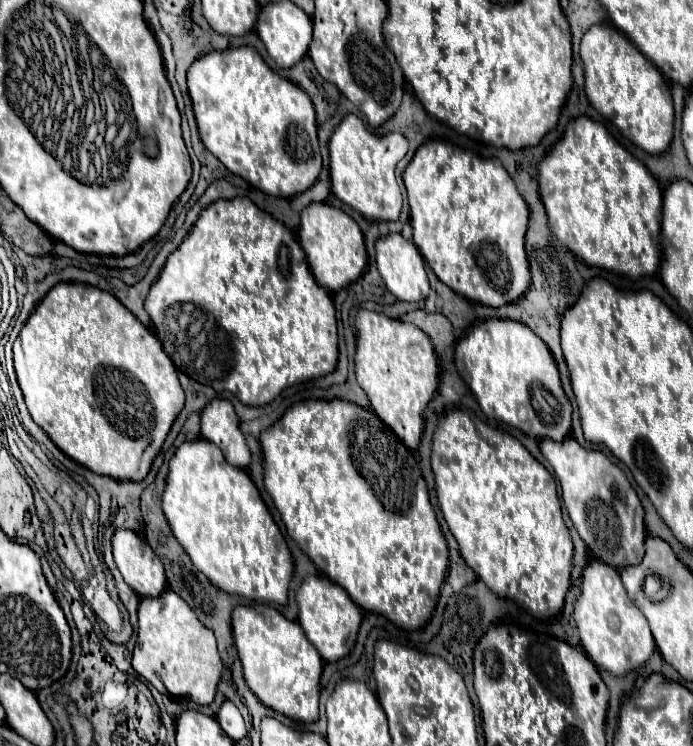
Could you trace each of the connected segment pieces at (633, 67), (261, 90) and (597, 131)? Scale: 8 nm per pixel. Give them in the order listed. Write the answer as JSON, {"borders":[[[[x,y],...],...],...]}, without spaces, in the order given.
{"borders":[[[[596,24],[582,36],[580,54],[586,74],[584,90],[590,104],[610,118],[630,142],[648,154],[664,154],[674,134],[674,108],[668,82],[660,70],[622,32],[608,24]]],[[[242,46],[242,48],[228,48],[228,52],[210,52],[208,56],[202,56],[200,60],[196,60],[196,64],[192,64],[192,68],[188,68],[188,90],[190,90],[190,98],[192,98],[192,106],[194,106],[194,114],[198,120],[198,130],[200,130],[200,138],[204,142],[204,146],[234,174],[242,176],[246,182],[250,182],[254,188],[262,190],[264,194],[272,194],[272,196],[280,196],[280,198],[292,198],[296,194],[302,194],[304,190],[308,190],[320,176],[322,170],[322,158],[320,158],[320,148],[318,148],[318,136],[316,136],[316,114],[314,114],[314,104],[308,98],[308,94],[298,88],[296,84],[292,84],[286,78],[280,78],[272,68],[266,66],[266,62],[260,58],[260,54],[250,48],[250,46]]],[[[578,116],[568,124],[562,144],[540,162],[540,196],[554,236],[588,266],[604,268],[628,278],[650,276],[656,272],[662,258],[658,248],[662,190],[646,166],[622,148],[600,122],[594,122],[588,116]]]]}

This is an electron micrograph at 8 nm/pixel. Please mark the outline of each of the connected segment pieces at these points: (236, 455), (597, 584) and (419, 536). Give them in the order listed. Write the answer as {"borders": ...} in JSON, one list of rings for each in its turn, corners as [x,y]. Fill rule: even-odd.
{"borders":[[[[212,400],[202,412],[202,436],[210,442],[214,442],[222,452],[224,452],[224,458],[238,466],[238,468],[246,468],[250,464],[250,450],[248,450],[248,444],[246,444],[246,438],[240,430],[240,420],[234,412],[234,406],[230,400]]],[[[592,560],[584,568],[582,594],[576,602],[574,618],[582,646],[590,660],[600,670],[614,676],[624,676],[626,672],[644,666],[656,648],[644,614],[636,608],[636,604],[632,604],[632,600],[628,600],[628,594],[624,592],[618,570],[600,560]]],[[[305,400],[288,408],[284,412],[284,416],[272,428],[262,432],[260,444],[262,444],[262,452],[264,452],[266,490],[270,492],[272,500],[282,516],[282,522],[286,524],[288,534],[296,540],[296,544],[302,548],[302,552],[308,554],[308,558],[316,564],[320,574],[324,574],[332,582],[340,584],[348,592],[348,596],[352,596],[352,600],[356,600],[356,604],[360,604],[362,610],[380,614],[384,618],[388,618],[392,624],[396,624],[398,628],[418,630],[418,628],[426,626],[432,618],[440,588],[442,588],[446,572],[448,572],[448,562],[450,562],[448,560],[448,544],[446,544],[446,538],[444,538],[440,524],[436,520],[434,508],[428,500],[428,490],[426,490],[426,482],[422,478],[420,464],[418,464],[416,456],[410,450],[406,450],[406,446],[396,438],[396,434],[388,428],[388,436],[386,436],[386,424],[374,412],[360,408],[356,404],[350,404],[344,400]]]]}

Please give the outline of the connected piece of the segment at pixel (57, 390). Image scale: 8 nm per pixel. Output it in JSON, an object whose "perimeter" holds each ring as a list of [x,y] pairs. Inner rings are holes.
{"perimeter":[[[62,282],[44,296],[14,340],[14,368],[32,420],[50,440],[78,464],[116,480],[146,478],[172,422],[184,408],[178,372],[158,338],[110,292],[88,284]],[[140,412],[146,418],[138,418]]]}

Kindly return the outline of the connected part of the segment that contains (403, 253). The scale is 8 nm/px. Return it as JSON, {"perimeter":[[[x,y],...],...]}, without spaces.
{"perimeter":[[[390,234],[386,238],[380,238],[376,242],[376,262],[378,262],[378,270],[380,276],[386,284],[386,288],[404,302],[418,302],[418,300],[426,300],[430,294],[430,284],[428,284],[428,276],[426,276],[426,266],[424,266],[424,258],[420,256],[418,248],[408,242],[402,234]]]}

